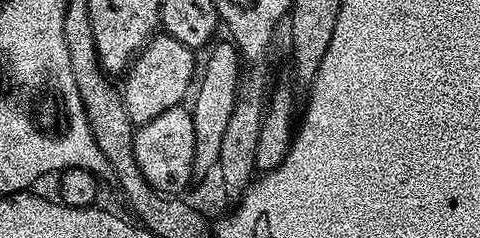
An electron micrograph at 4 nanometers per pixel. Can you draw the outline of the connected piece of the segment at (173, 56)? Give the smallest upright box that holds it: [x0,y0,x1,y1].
[120,33,196,125]

